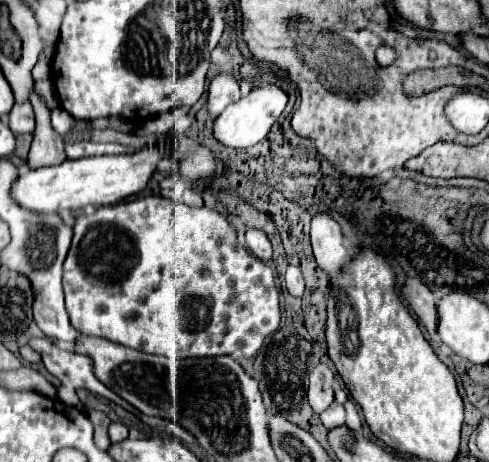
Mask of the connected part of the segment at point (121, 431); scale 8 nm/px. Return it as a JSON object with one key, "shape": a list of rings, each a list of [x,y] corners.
{"shape":[[[111,423],[109,425],[109,437],[111,437],[111,443],[123,441],[127,437],[127,427],[123,423]]]}

